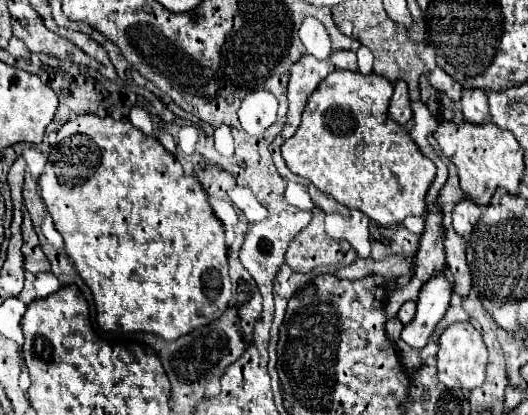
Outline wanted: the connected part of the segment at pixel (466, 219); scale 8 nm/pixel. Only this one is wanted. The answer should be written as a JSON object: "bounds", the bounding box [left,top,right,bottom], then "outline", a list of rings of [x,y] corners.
{"bounds":[453,200,483,238],"outline":[[[461,200],[457,208],[453,208],[453,228],[457,230],[457,234],[467,238],[473,232],[477,220],[481,218],[481,212],[483,210],[477,204],[469,200]]]}

